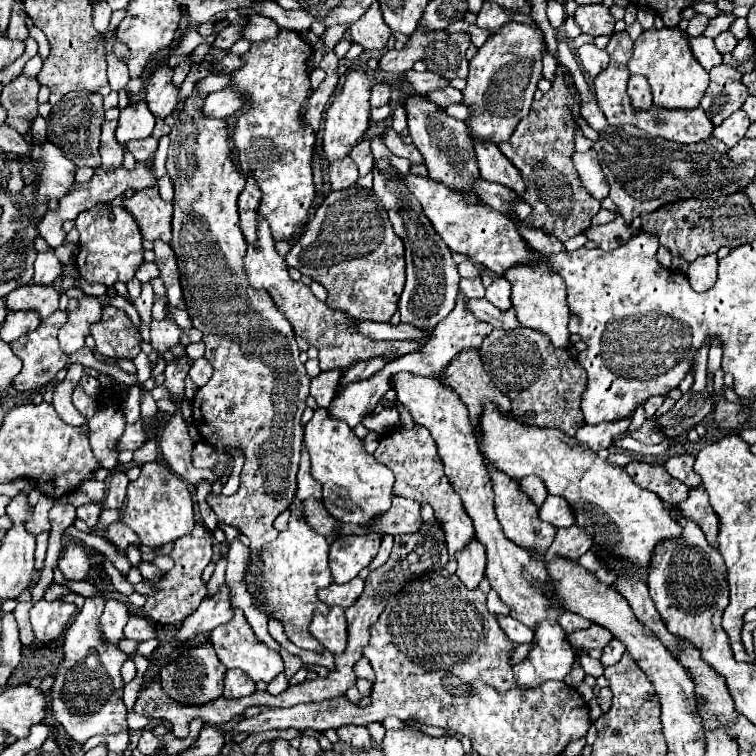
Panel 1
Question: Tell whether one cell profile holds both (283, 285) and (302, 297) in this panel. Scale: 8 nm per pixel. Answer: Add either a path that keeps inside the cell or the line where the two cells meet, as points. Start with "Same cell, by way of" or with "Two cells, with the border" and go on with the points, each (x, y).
Same cell, by way of (302, 299)

